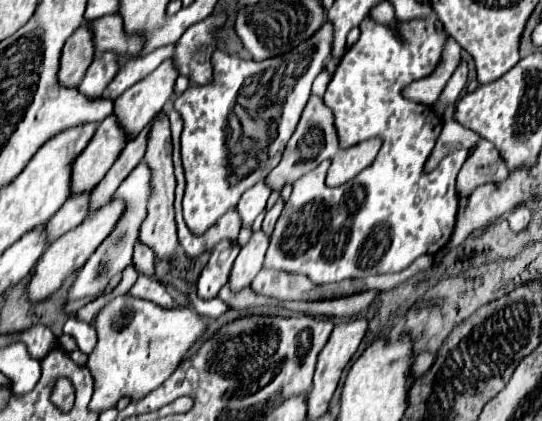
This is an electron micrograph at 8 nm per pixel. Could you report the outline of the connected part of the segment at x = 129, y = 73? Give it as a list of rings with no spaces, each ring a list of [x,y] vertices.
[[[164,46],[164,48],[158,48],[134,62],[124,64],[120,68],[120,72],[116,74],[116,78],[110,82],[110,86],[104,90],[104,98],[118,98],[124,90],[134,86],[138,80],[142,80],[144,76],[154,72],[166,58],[170,58],[172,50],[174,50],[172,46]]]

